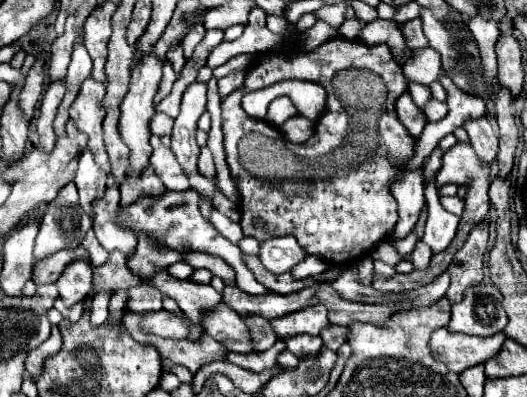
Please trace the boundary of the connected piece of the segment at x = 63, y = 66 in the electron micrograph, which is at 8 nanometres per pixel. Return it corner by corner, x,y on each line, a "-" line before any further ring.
68,19
64,35
52,43
52,57
50,57
50,67
48,67
52,83
62,81
66,77
66,69
68,69
76,39
78,39
78,33
74,29
74,21

